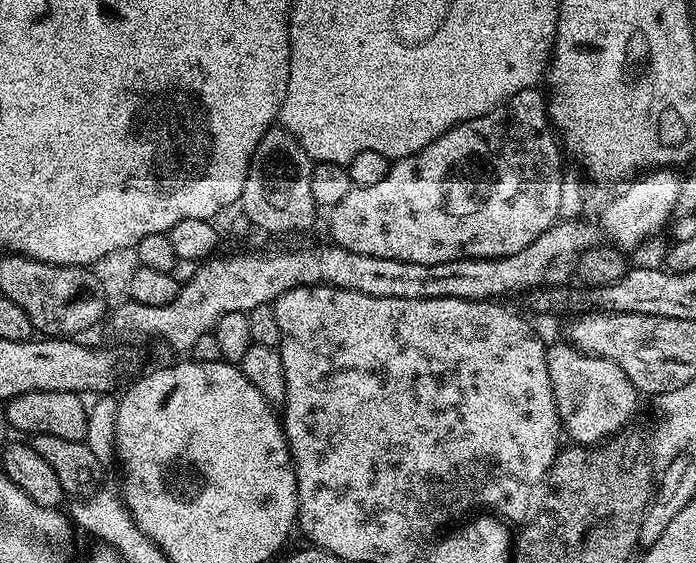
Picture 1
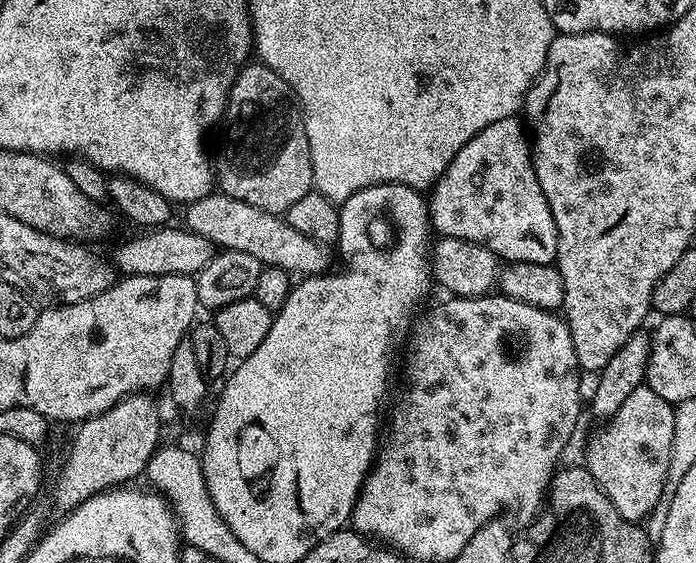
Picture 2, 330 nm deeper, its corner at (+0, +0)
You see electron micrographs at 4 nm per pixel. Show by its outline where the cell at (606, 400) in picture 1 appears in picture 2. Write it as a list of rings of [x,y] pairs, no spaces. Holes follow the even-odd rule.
[[[642,386],[622,402],[618,412],[600,426],[588,440],[589,474],[600,489],[614,502],[614,510],[633,522],[647,521],[661,507],[664,488],[669,487],[670,450],[674,450],[675,407],[658,398],[654,390]]]

